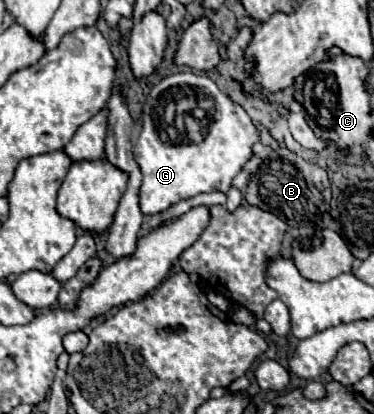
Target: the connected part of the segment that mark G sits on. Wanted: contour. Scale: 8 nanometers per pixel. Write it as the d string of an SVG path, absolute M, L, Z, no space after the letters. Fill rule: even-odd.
M185 71L161 79L151 89L151 99L145 99L141 113L141 135L133 145L133 157L143 173L143 183L139 189L139 205L143 215L161 213L173 203L195 197L199 193L227 193L233 177L253 157L251 147L257 141L259 131L251 123L251 117L239 103L221 93L209 77ZM181 101L189 101L185 109L177 109ZM157 103L163 103L161 111L155 111ZM189 105L203 107L209 113L209 133L199 143L187 139L187 133L179 133L179 127L175 127L175 117L191 111Z

